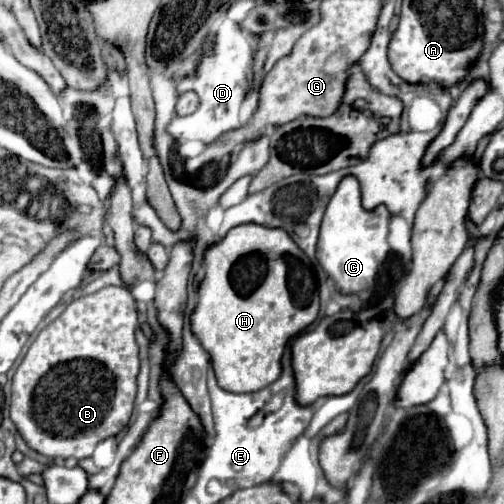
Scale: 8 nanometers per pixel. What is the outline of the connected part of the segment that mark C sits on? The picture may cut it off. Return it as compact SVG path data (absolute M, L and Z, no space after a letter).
M345 175L331 197L321 231L317 241L317 259L327 275L331 275L341 293L361 293L375 283L375 275L389 253L387 243L387 225L389 225L387 207L375 207L375 211L367 211L361 205L359 181L355 175Z

